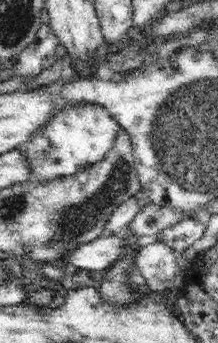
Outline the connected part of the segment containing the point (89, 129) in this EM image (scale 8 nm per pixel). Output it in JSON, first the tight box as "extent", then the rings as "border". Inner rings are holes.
{"extent":[21,100,120,183],"border":[[[65,100],[51,109],[51,115],[41,127],[31,131],[21,156],[27,166],[27,179],[49,183],[69,178],[78,171],[91,167],[111,149],[120,123],[106,108],[94,100]]]}

